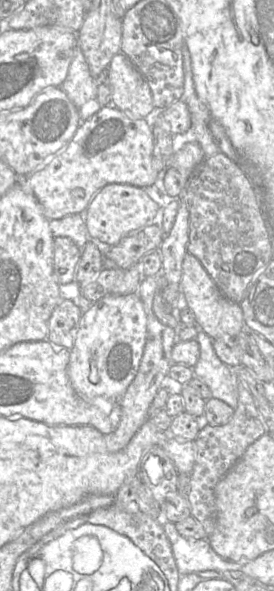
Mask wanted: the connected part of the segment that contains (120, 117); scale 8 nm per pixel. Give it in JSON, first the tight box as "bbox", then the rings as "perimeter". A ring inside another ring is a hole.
{"bbox":[19,105,205,220],"perimeter":[[[106,105],[89,119],[81,122],[73,137],[61,152],[49,158],[38,170],[31,172],[27,176],[20,177],[19,183],[34,196],[44,216],[48,220],[53,220],[70,214],[83,213],[92,197],[107,184],[121,183],[147,188],[159,180],[168,167],[174,167],[182,175],[190,176],[196,166],[205,159],[204,152],[197,142],[186,143],[182,149],[174,152],[168,161],[168,166],[167,162],[157,161],[153,156],[153,151],[154,138],[150,119],[135,119],[113,105]],[[75,188],[83,189],[84,195],[82,197],[73,196],[72,191]]]}

